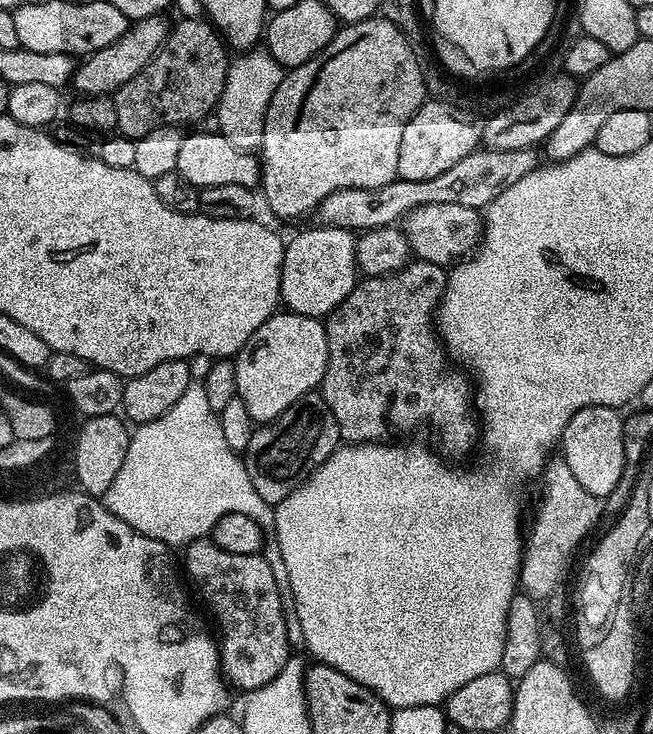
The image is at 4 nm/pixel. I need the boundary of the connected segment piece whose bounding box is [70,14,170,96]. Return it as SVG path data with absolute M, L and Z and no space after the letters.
M159 14L137 20L128 27L126 34L122 34L122 38L118 38L118 42L110 42L110 46L81 59L72 74L71 87L76 87L80 96L107 96L116 93L126 82L130 82L130 78L134 78L134 74L138 74L138 70L142 70L142 66L146 66L146 62L150 62L150 58L154 58L168 37L170 24L164 18Z

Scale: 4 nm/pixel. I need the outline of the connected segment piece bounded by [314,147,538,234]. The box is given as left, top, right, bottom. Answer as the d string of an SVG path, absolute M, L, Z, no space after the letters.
M481 147L466 154L462 162L454 162L450 170L438 174L438 178L425 180L391 180L381 188L347 188L336 190L322 198L314 213L315 223L322 228L342 228L347 232L359 234L375 228L387 228L403 221L404 216L418 206L430 206L438 202L454 202L454 206L470 206L477 210L488 207L502 190L514 186L518 178L526 178L538 166L536 148L522 150L498 150Z

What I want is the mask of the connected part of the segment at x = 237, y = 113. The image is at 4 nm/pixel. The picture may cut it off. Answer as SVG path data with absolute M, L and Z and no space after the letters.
M248 50L231 61L228 65L226 82L216 103L214 117L220 125L218 131L230 142L230 146L238 146L243 152L259 149L264 133L266 110L270 106L270 98L274 98L274 90L282 82L285 69L266 50Z

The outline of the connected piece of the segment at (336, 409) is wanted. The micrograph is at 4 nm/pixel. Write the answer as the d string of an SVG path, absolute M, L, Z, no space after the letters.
M412 258L391 276L361 279L326 318L328 365L318 395L324 399L339 426L341 441L375 444L396 438L399 432L412 432L419 424L433 424L440 431L440 440L446 447L463 446L464 432L472 428L468 415L474 412L474 396L471 391L468 393L463 371L448 376L449 361L434 331L436 306L444 295L445 279L446 272L441 265Z

